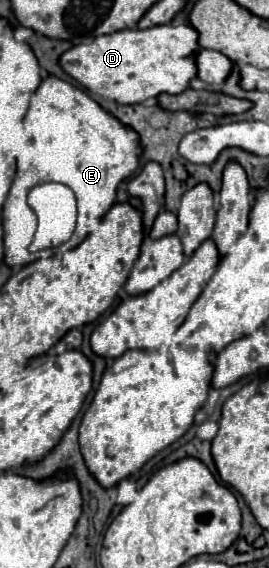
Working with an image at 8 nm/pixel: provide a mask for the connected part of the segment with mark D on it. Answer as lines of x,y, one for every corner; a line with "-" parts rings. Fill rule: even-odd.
157,25
149,29
125,29
97,37
93,43
65,51
59,65
79,85
121,105
143,103
159,93
183,93
197,77
199,33
191,25

